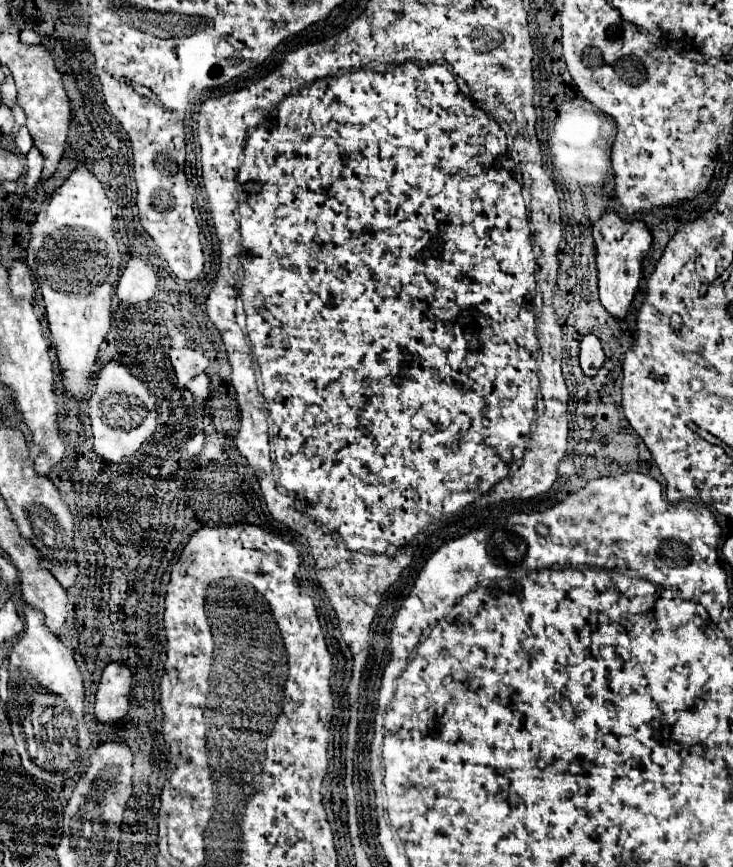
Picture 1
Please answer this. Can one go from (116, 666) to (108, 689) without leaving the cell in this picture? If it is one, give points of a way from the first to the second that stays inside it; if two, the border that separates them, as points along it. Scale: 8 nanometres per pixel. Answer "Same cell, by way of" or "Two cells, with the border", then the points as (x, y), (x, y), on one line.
Same cell, by way of (111, 687)

